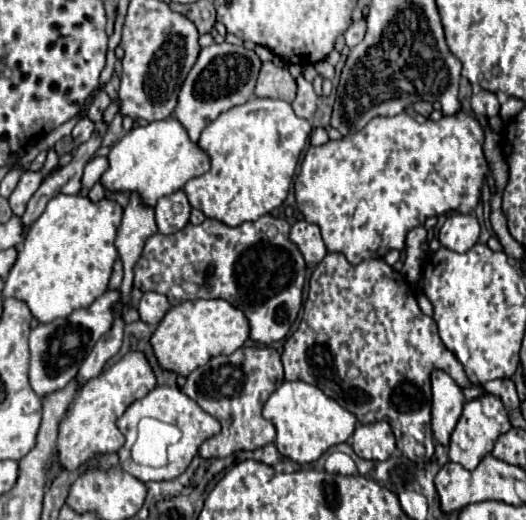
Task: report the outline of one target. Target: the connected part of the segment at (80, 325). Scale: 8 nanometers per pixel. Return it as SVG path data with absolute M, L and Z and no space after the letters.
M108 289L102 297L98 297L88 309L78 309L66 319L56 319L52 323L38 325L30 331L30 385L36 395L44 397L52 391L64 389L78 373L80 363L86 359L86 353L94 349L98 337L110 329L114 323L114 301L118 301L120 291Z

